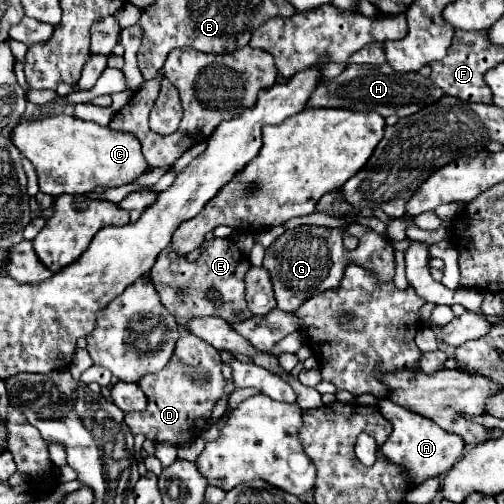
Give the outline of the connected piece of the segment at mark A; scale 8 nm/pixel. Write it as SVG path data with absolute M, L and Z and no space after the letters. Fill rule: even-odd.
M382 399L378 403L378 407L380 407L380 413L384 415L384 419L388 419L392 423L392 433L390 433L388 441L380 447L380 451L392 463L398 463L408 471L412 485L418 485L428 477L446 473L462 457L464 441L460 439L460 435L444 431L436 423L432 423L432 419L424 419L422 415L408 411L406 407L392 403L390 399Z

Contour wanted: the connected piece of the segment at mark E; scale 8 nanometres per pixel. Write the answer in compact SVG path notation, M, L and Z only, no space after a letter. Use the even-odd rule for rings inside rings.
M214 239L210 243L210 247L196 261L186 261L184 257L174 255L172 247L166 247L158 255L154 267L150 269L150 279L154 281L154 287L156 287L162 303L166 305L166 309L172 311L178 325L182 325L186 329L186 325L192 319L204 317L204 315L216 315L216 317L226 319L228 323L244 321L244 319L252 317L252 313L248 311L248 307L244 303L244 275L246 275L248 269L250 269L250 263L242 255L242 251L236 247L234 241L230 241L230 239ZM174 285L182 287L186 291L182 301L174 301ZM210 287L220 291L220 295L224 299L224 305L218 307L218 309L214 309L214 305L204 295L206 289L210 289ZM236 311L240 311L240 315L236 315Z

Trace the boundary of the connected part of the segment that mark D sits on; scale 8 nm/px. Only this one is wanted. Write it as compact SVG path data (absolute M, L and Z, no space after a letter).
M184 333L176 341L176 351L168 361L168 367L140 379L138 385L148 397L148 407L144 411L126 413L124 423L134 435L142 433L154 443L188 443L198 435L198 419L210 419L216 401L224 395L226 381L220 367L220 353L210 343Z

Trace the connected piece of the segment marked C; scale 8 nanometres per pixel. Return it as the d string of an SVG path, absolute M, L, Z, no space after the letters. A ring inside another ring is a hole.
M72 115L22 119L12 129L10 141L34 165L40 191L54 197L62 193L88 193L94 191L96 185L120 187L148 171L140 151L140 141L134 135L102 127L92 121L82 121Z

